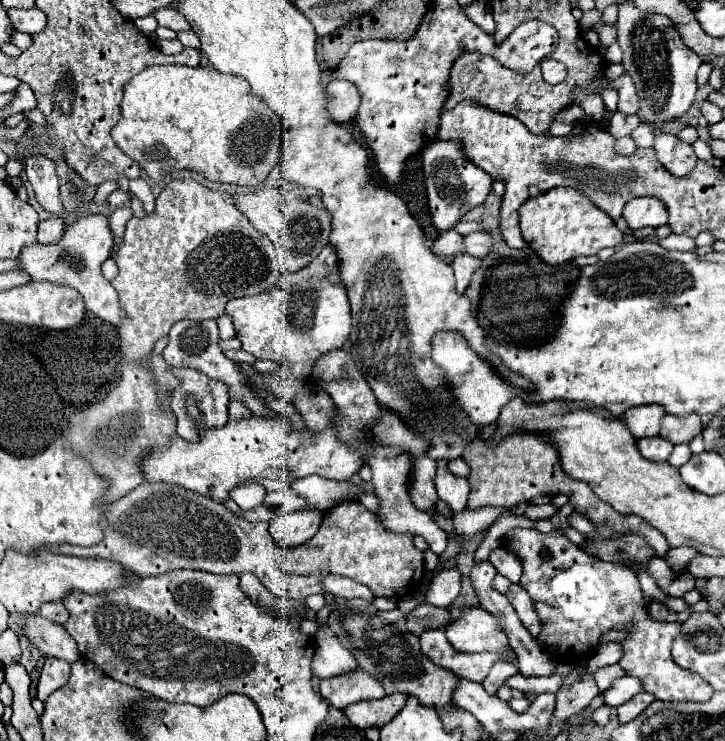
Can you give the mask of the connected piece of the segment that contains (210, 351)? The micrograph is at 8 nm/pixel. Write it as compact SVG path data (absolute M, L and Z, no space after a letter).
M178 321L176 325L172 325L170 333L168 333L168 345L164 349L164 359L168 365L172 367L192 367L192 369L198 369L202 373L206 373L208 377L212 379L218 379L218 381L224 381L226 385L230 385L230 395L232 399L240 399L244 401L250 411L254 415L272 415L272 411L260 401L254 397L254 393L246 387L246 377L240 373L240 369L236 367L234 361L230 361L220 345L218 345L218 327L216 327L216 321L200 321L200 325L196 321Z

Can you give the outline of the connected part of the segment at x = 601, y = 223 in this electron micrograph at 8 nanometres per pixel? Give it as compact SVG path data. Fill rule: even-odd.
M556 187L534 199L528 199L520 211L520 229L528 247L548 265L560 265L578 255L596 255L604 247L620 247L624 233L614 221L596 209L586 195L576 189Z

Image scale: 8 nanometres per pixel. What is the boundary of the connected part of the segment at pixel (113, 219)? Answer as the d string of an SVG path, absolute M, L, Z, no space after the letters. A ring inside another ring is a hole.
M118 207L118 209L112 211L112 215L110 215L110 225L112 225L112 231L114 231L114 235L116 235L116 245L114 245L112 253L114 253L114 251L118 249L118 245L122 243L124 227L126 227L126 223L128 223L132 217L134 217L134 215L132 215L132 209L130 209L130 207Z

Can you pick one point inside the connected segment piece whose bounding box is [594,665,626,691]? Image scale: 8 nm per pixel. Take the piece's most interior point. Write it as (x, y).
(604, 677)

